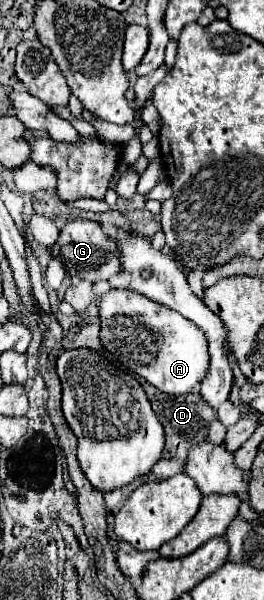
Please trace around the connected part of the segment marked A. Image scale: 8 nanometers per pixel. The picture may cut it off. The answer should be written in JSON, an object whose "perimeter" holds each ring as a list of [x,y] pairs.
{"perimeter":[[[110,289],[98,297],[96,305],[102,347],[130,371],[168,395],[184,395],[202,381],[208,369],[208,341],[194,323],[128,289]]]}

